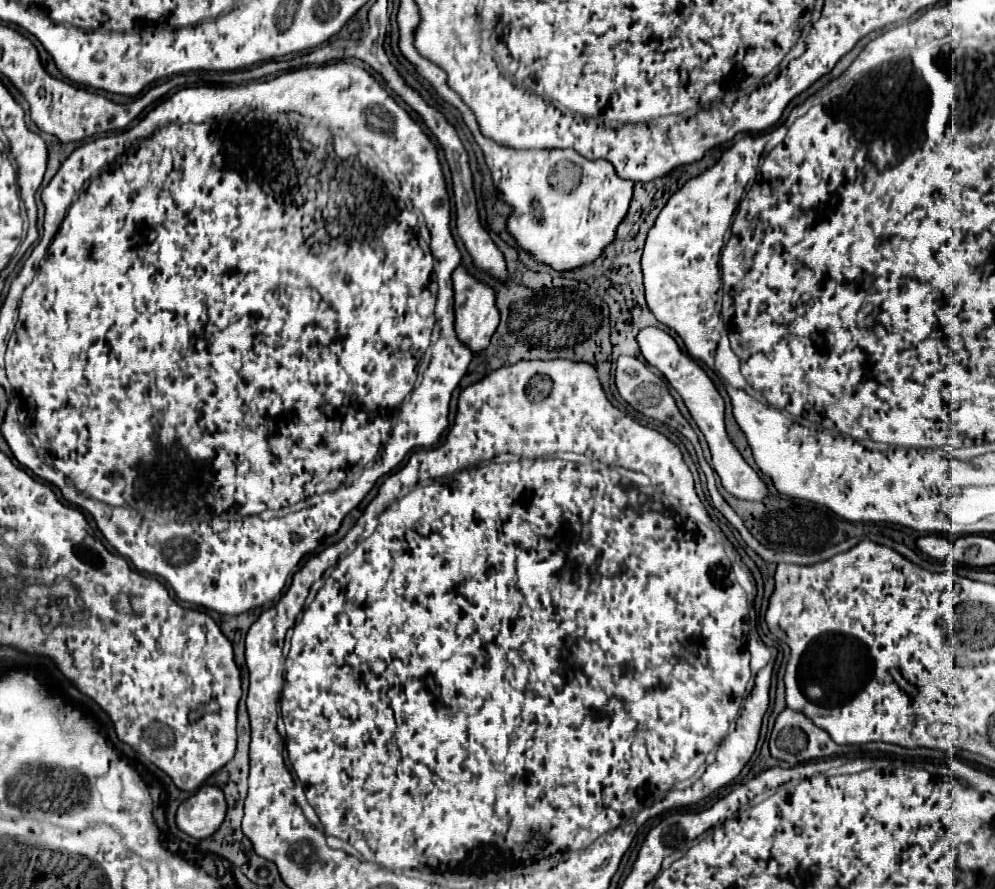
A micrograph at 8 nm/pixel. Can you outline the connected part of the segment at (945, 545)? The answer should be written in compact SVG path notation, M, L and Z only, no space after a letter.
M936 534L920 536L916 540L916 544L924 554L928 554L934 560L946 560L950 556L950 550L952 550L952 544L944 536L936 536Z

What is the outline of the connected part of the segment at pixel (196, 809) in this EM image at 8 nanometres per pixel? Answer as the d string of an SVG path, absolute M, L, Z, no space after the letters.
M202 786L186 798L176 812L176 826L192 838L212 836L226 816L226 800L220 788Z

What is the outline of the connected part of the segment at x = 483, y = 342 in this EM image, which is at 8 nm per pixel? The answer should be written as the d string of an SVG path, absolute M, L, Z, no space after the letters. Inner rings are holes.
M462 264L452 274L454 280L454 312L456 312L456 334L472 350L480 352L490 344L492 334L500 324L500 310L496 308L496 290L478 278L474 278Z

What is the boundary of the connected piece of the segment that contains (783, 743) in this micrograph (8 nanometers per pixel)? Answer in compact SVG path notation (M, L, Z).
M786 708L774 724L770 736L770 754L790 766L824 756L848 752L848 746L834 744L828 732L816 728L808 716Z

